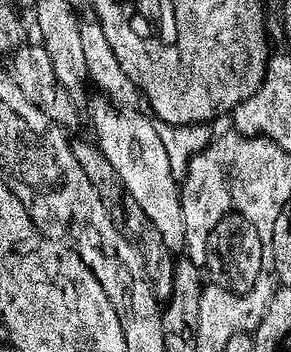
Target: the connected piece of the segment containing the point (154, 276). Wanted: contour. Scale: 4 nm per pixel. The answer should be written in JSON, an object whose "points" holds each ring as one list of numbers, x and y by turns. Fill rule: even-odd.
{"points":[[72,141,71,151,73,156,77,156,77,164,81,164,85,176,89,176,89,184,93,184,93,188,97,188,97,196,105,204,115,227,123,233,125,240,129,240,129,244,133,244,133,248,137,248,149,284,153,288,153,296,159,303,166,304,173,292,173,276,175,275,176,263,173,251,163,242,161,232,157,232,157,228,153,228,153,223,149,220,149,216,145,216,144,211,139,213,139,226,131,226,131,222,127,222,127,218,135,218,137,200,133,200,133,196,127,194,125,184,115,180,111,181,111,178,115,178,117,171,113,168,113,164,109,164,109,160,105,160,105,156,99,151,99,147,94,141],[109,180,112,182,111,184,109,184]]}

